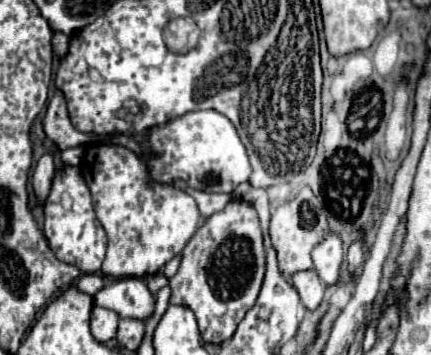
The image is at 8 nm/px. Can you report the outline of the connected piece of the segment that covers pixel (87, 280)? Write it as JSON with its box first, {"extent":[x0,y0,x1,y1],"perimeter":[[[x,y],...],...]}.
{"extent":[76,273,104,295],"perimeter":[[[94,273],[94,275],[82,275],[76,285],[78,285],[80,291],[84,291],[84,293],[88,293],[88,295],[94,295],[96,291],[102,289],[104,281],[102,281],[102,277],[100,277],[98,273]]]}

